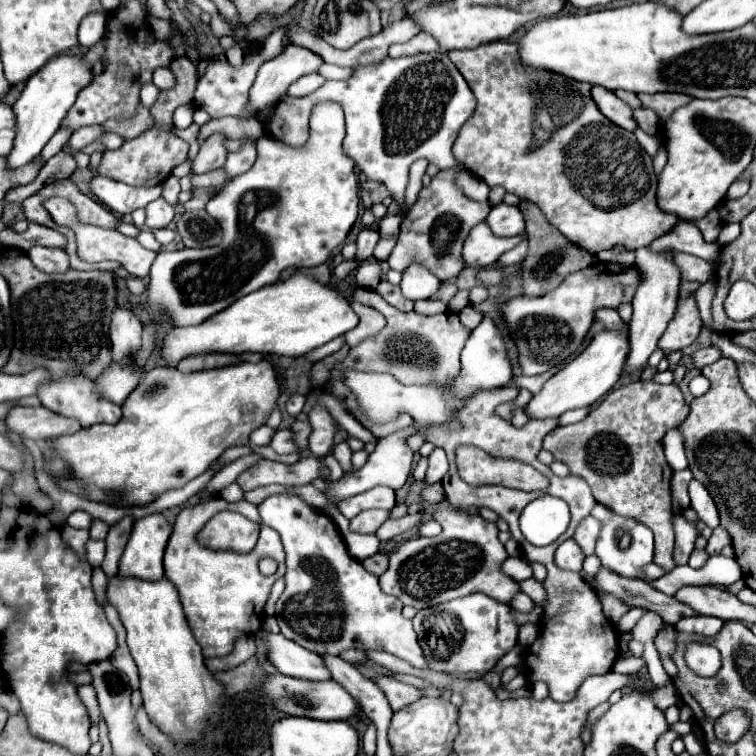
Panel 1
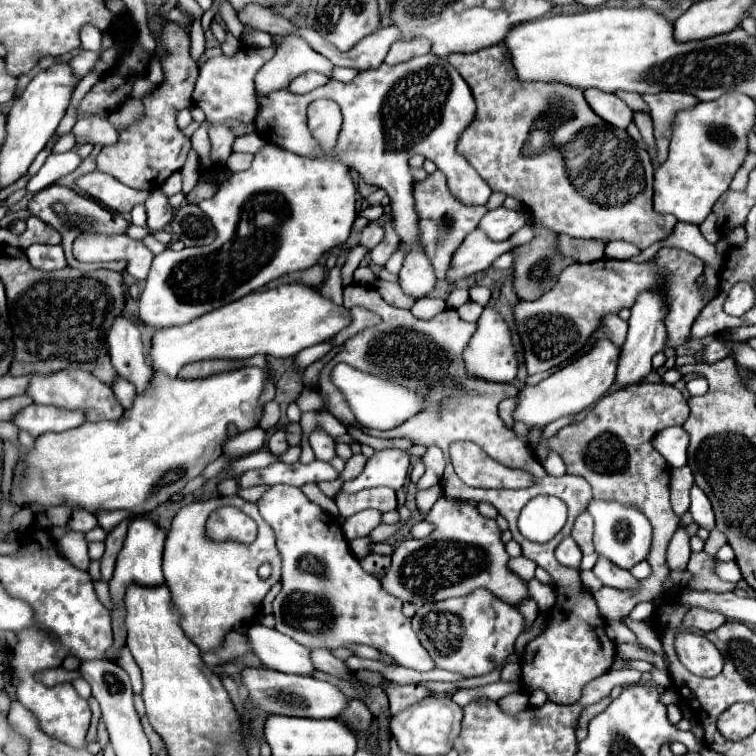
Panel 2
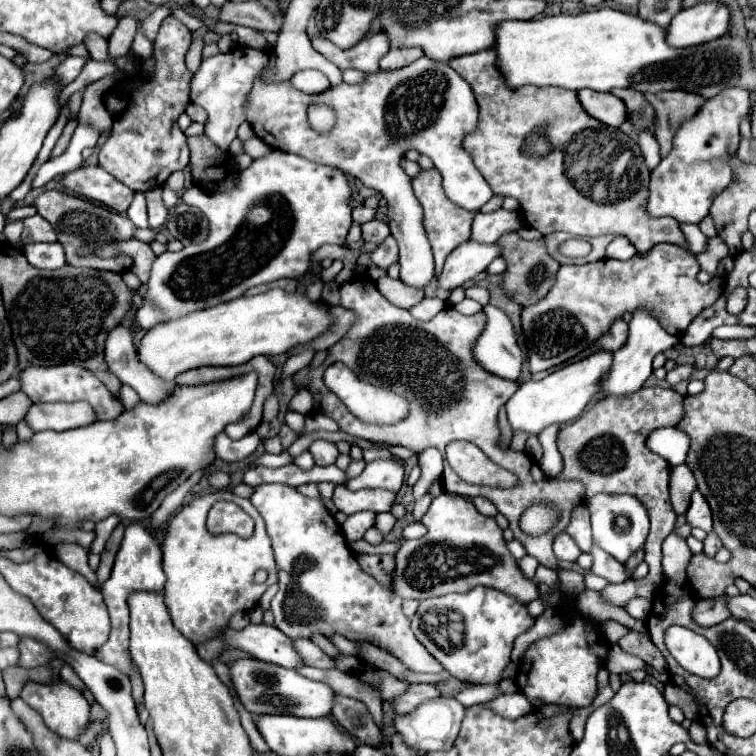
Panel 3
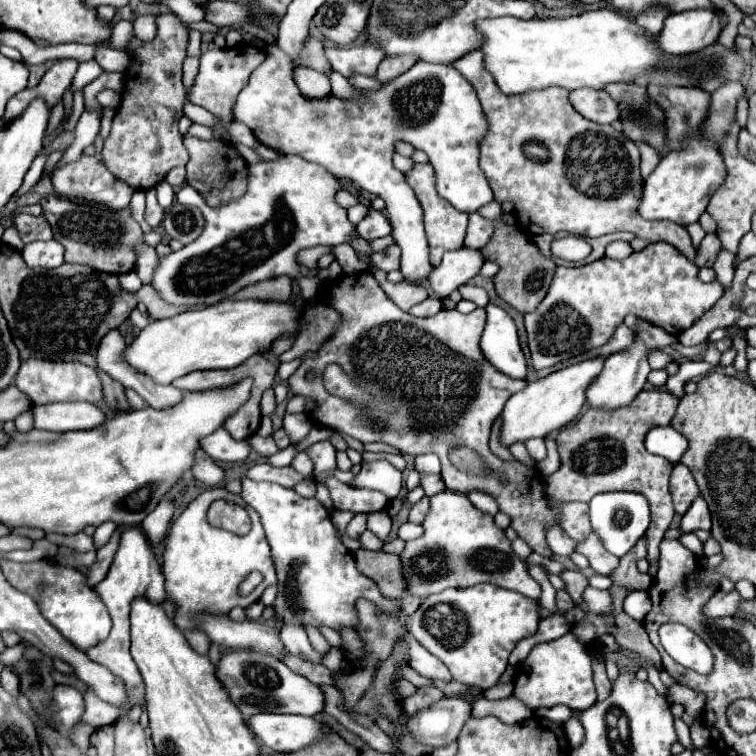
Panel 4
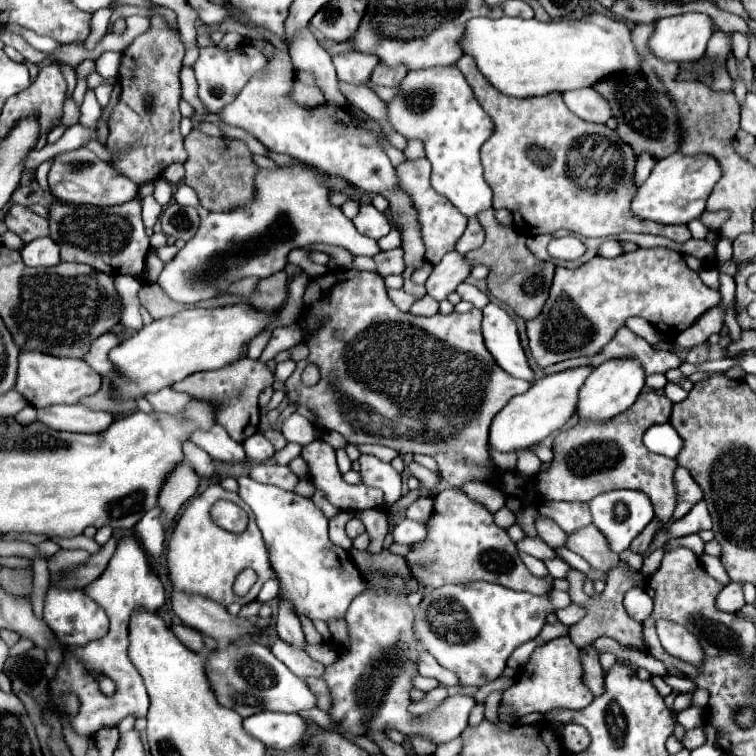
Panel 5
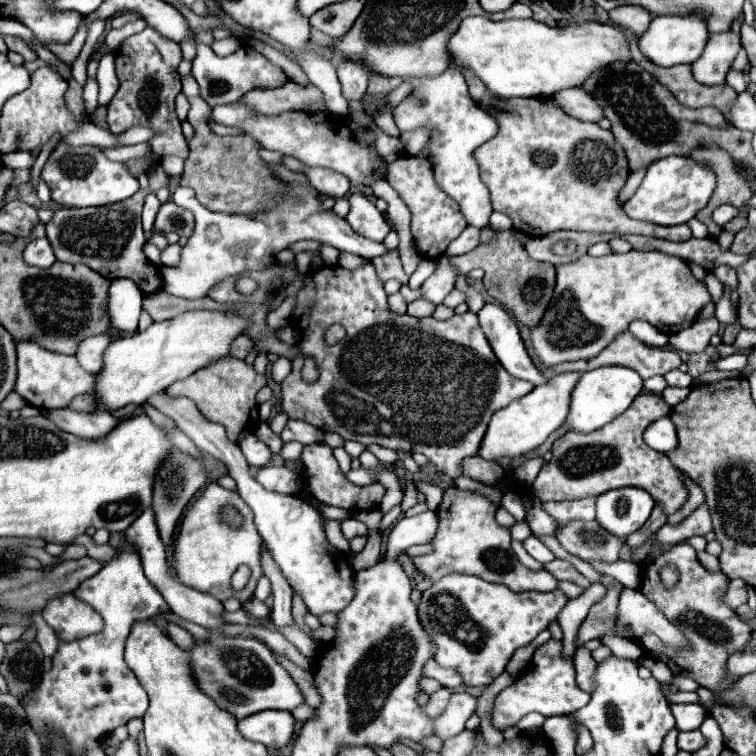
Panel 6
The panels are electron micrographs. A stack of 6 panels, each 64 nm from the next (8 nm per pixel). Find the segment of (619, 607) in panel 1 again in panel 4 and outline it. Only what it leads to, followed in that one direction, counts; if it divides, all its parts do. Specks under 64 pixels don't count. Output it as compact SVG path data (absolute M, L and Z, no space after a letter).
M642 390L640 396L628 408L616 412L586 410L576 424L568 424L558 432L558 454L560 468L546 476L544 490L552 500L558 502L590 502L600 492L630 490L646 496L652 510L652 524L646 532L648 540L648 562L658 560L658 544L666 528L672 522L674 506L670 494L670 474L674 464L662 456L654 456L644 448L644 436L658 424L670 424L678 398L660 390Z

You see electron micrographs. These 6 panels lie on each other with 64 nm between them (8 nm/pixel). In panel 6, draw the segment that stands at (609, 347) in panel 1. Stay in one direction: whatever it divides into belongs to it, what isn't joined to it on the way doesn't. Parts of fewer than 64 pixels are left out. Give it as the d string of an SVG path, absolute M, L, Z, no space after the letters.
M580 372L558 374L548 384L536 386L530 394L514 400L506 408L494 412L494 416L488 424L488 430L480 442L478 456L484 460L496 462L500 458L518 458L518 456L524 456L524 454L532 452L534 448L538 448L550 436L550 432L554 432L556 428L562 426L562 422L568 414L572 388L576 386L580 376L582 376Z

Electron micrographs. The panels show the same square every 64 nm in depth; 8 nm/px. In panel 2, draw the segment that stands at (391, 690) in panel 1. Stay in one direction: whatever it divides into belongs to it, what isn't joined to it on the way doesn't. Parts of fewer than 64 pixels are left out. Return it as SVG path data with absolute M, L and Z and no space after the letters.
M390 682L388 688L386 688L386 694L388 694L388 700L390 700L390 714L400 714L404 708L424 700L432 692L422 684L418 684L418 686L400 686L400 684Z

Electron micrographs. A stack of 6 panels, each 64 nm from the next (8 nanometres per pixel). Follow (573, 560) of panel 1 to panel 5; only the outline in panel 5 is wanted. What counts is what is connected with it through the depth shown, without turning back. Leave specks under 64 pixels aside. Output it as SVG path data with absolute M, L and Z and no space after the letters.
M542 514L536 518L536 532L538 532L538 536L540 536L550 548L564 546L564 542L566 542L566 540L564 540L564 538L566 538L566 532L560 530L556 522L552 522L550 518L546 518L546 516L542 516Z

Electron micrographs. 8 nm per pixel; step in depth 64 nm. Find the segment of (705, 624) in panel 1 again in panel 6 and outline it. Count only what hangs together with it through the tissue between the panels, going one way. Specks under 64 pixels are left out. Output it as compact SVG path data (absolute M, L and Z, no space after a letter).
M732 580L728 584L728 592L726 592L726 604L730 608L738 608L742 604L748 602L748 584L742 582L742 580Z

